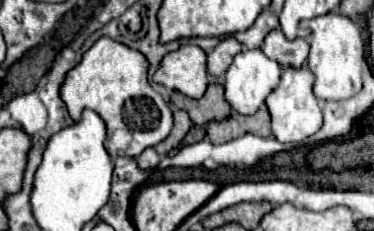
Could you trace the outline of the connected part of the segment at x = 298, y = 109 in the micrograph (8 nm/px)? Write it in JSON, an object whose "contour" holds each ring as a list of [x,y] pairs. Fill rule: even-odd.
{"contour":[[[307,66],[301,68],[285,68],[281,74],[281,82],[279,86],[267,96],[265,104],[271,112],[271,122],[273,122],[273,136],[279,142],[301,142],[305,138],[309,138],[311,134],[315,134],[321,124],[323,124],[323,116],[321,116],[321,108],[317,98],[313,96],[311,88],[313,88],[313,72]]]}

